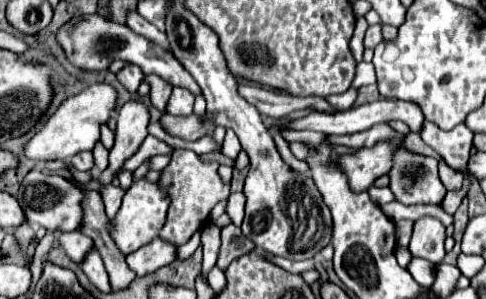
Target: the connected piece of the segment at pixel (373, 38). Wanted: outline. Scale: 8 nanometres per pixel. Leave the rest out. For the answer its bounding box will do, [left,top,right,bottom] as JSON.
[365,24,383,48]

